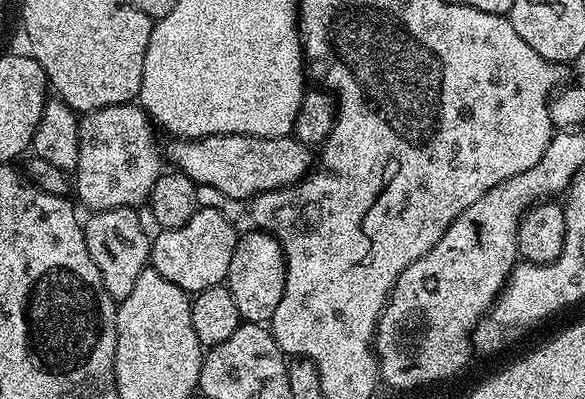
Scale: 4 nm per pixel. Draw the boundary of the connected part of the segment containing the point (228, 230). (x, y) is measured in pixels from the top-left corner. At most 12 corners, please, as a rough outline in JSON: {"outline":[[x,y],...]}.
{"outline":[[201,207],[161,229],[149,267],[186,293],[229,278],[234,220]]}

